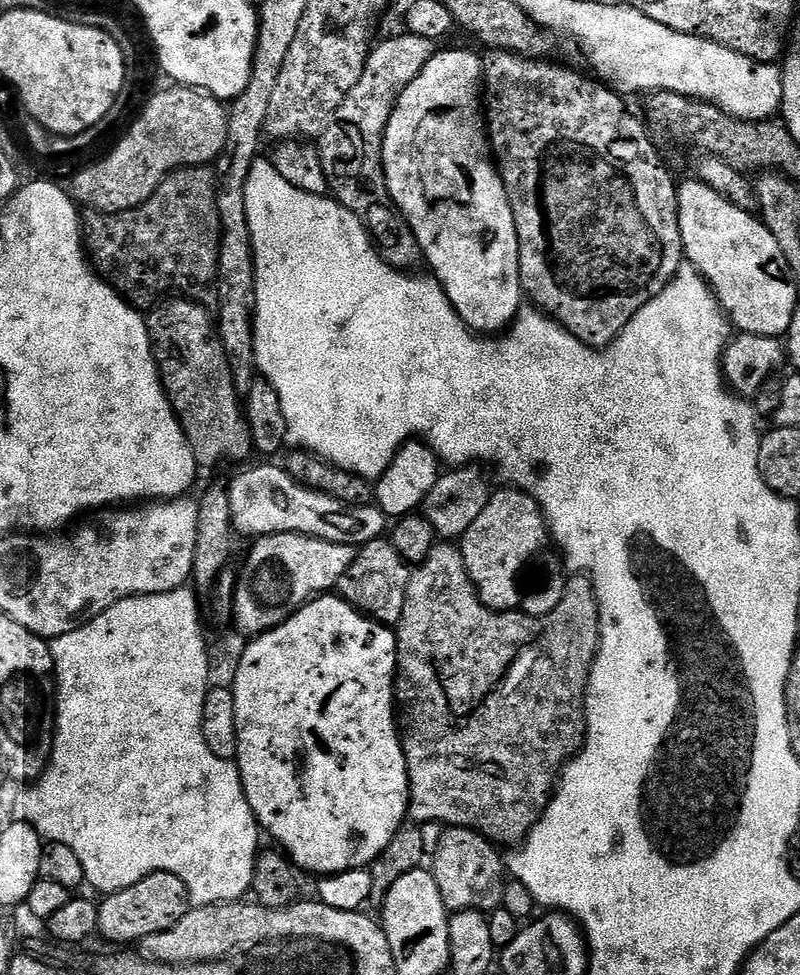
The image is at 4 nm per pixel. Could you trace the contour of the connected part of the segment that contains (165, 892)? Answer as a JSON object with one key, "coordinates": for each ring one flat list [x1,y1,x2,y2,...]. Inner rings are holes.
{"coordinates":[[155,872,142,878,142,882,134,882,134,886,126,886,126,890,107,893,99,901,98,932,101,937,113,940,116,943,113,945,132,946,154,934,162,934,162,930,170,930,189,907,188,891,182,878,169,872]]}

